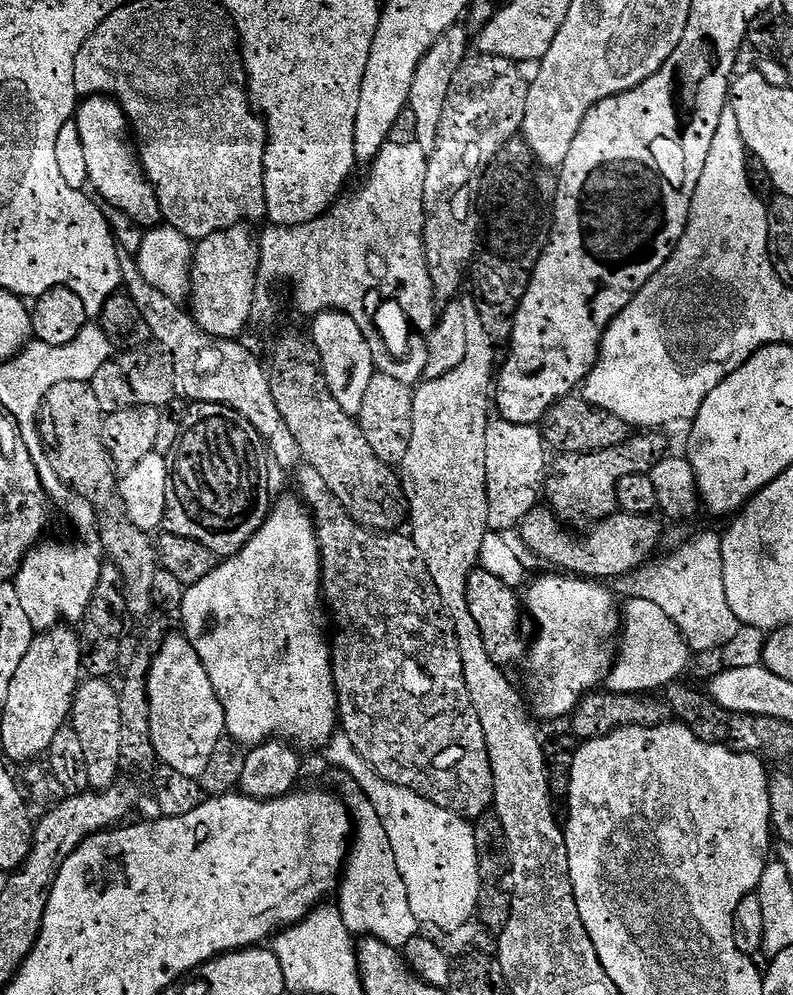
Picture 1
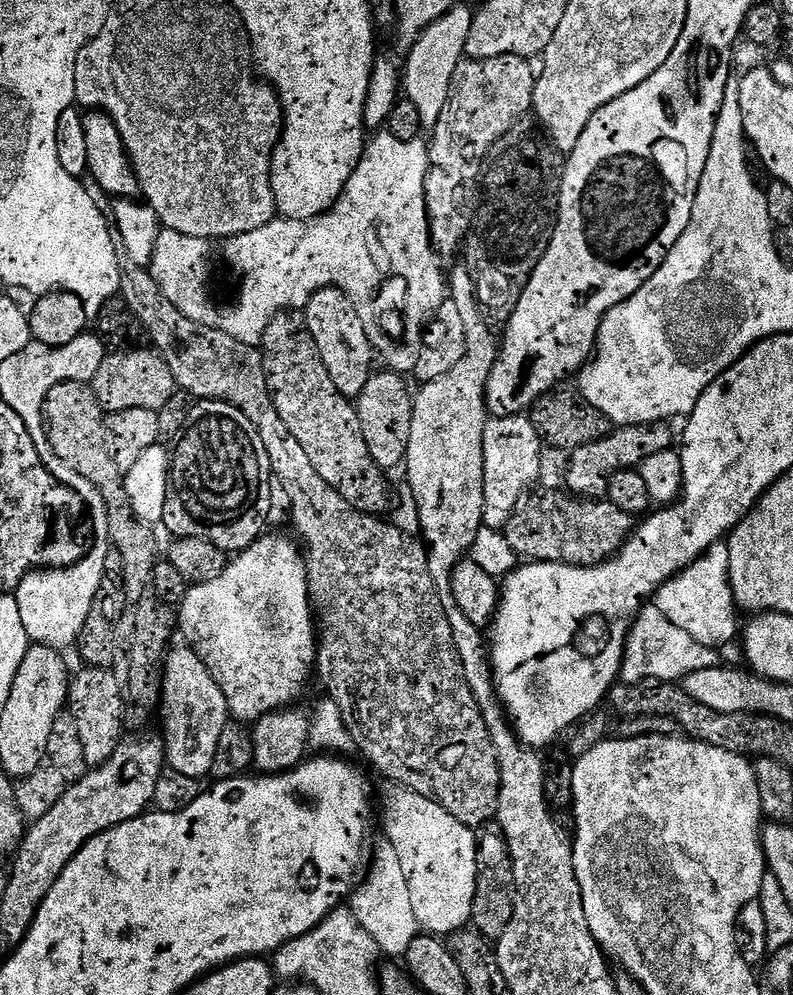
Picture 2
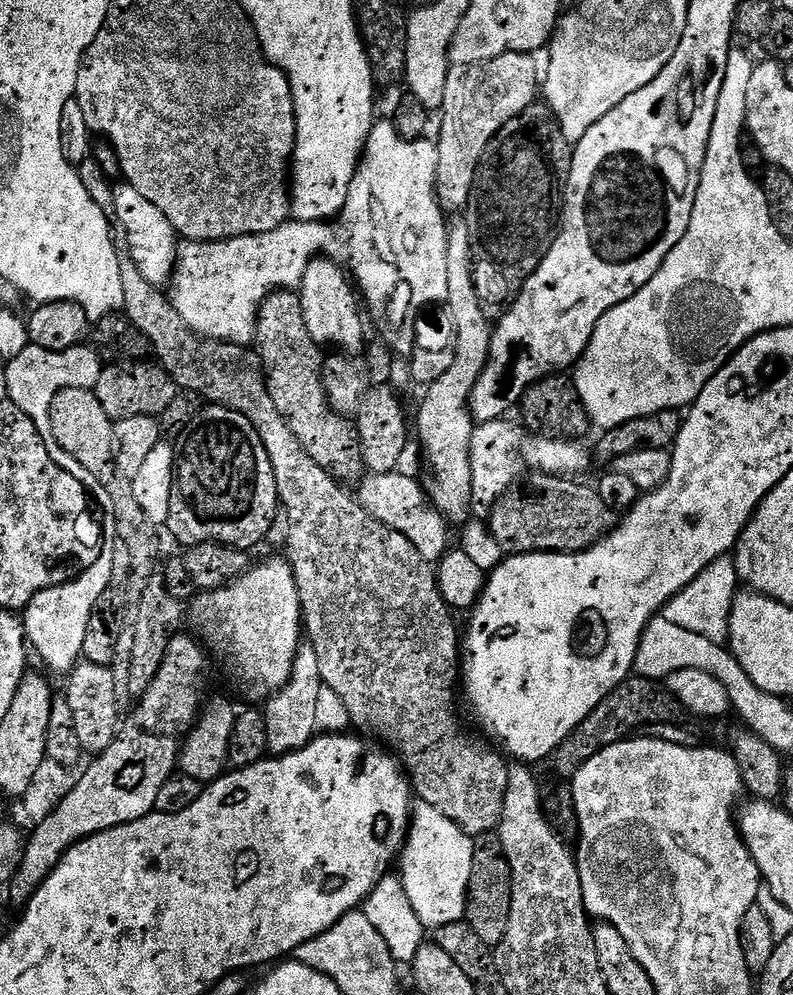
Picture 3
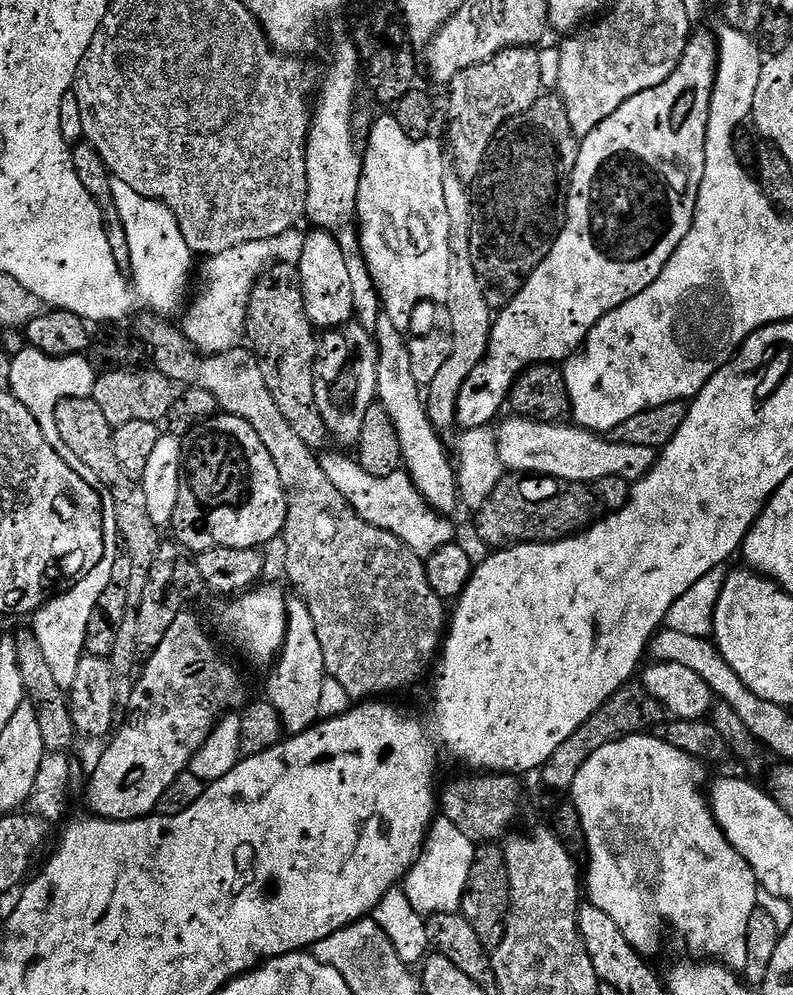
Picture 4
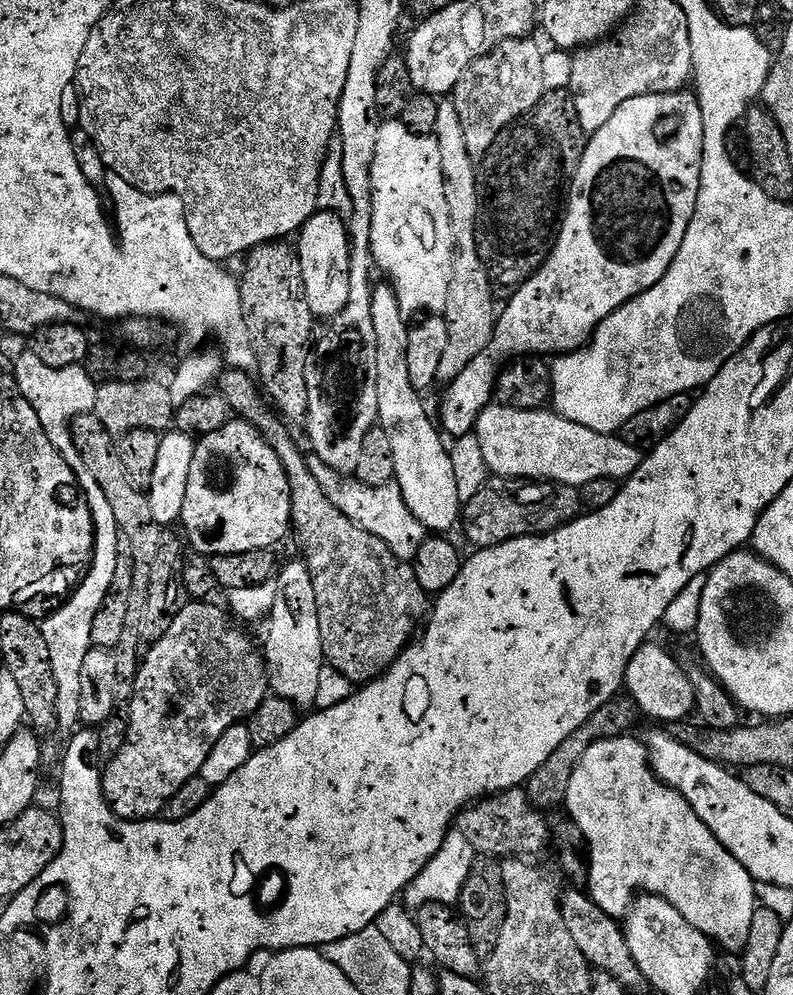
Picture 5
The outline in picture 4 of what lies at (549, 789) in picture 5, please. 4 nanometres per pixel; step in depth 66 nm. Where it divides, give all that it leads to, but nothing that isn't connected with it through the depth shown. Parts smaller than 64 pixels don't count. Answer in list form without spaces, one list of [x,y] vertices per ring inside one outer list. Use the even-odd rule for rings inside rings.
[[[643,683],[623,684],[601,708],[586,718],[586,722],[582,722],[582,726],[578,726],[578,730],[574,730],[574,734],[570,734],[570,738],[566,738],[566,742],[562,742],[562,746],[558,746],[558,750],[554,750],[554,754],[550,754],[543,768],[539,769],[538,777],[553,793],[567,793],[578,770],[582,770],[586,758],[590,758],[594,750],[602,750],[602,746],[610,746],[610,742],[618,742],[627,736],[647,733],[664,723],[665,719],[664,708],[644,689]]]

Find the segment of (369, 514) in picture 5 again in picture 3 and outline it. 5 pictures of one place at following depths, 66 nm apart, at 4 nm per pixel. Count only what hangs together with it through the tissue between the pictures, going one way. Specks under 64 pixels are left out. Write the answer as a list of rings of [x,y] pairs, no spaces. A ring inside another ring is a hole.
[[[404,470],[387,472],[381,476],[368,474],[360,482],[360,492],[358,491],[360,505],[374,519],[382,522],[382,526],[390,526],[390,530],[398,530],[398,534],[406,534],[406,538],[414,542],[418,554],[422,554],[422,558],[426,558],[428,564],[435,565],[444,557],[444,553],[449,551],[447,532],[449,529],[440,513],[433,507],[425,485],[423,488],[414,477],[407,476]]]

